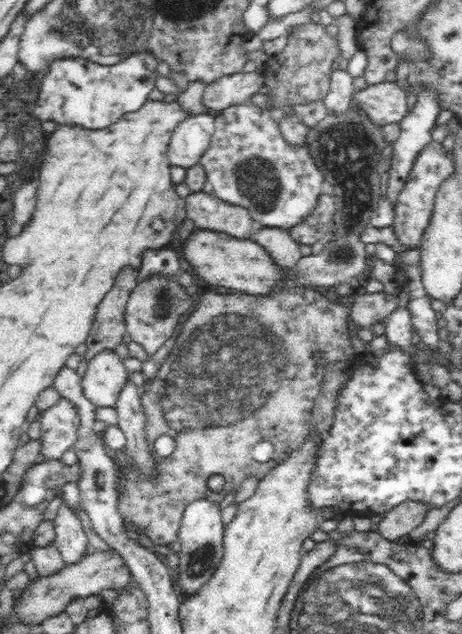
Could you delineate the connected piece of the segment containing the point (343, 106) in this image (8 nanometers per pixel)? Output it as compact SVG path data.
M338 68L332 72L330 89L323 99L328 114L339 116L350 108L350 101L355 91L353 80L354 77L346 69Z

